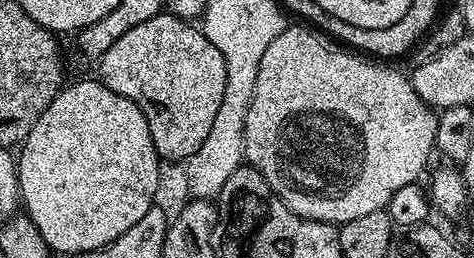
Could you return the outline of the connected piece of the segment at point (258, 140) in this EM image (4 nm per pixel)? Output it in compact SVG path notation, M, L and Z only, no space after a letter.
M307 25L299 26L303 27L284 26L282 33L273 37L273 41L269 41L269 49L265 49L265 57L261 57L261 65L257 69L257 85L253 89L253 97L245 117L243 157L250 166L256 167L262 173L275 196L294 215L322 223L342 225L354 221L357 217L365 217L365 213L377 213L386 209L393 193L397 193L397 189L402 189L420 178L418 175L426 169L427 162L435 151L437 115L425 101L421 101L421 97L417 97L410 78L406 74L402 75L395 65L388 65L383 61L372 61L348 49L344 44L318 29L312 29Z

